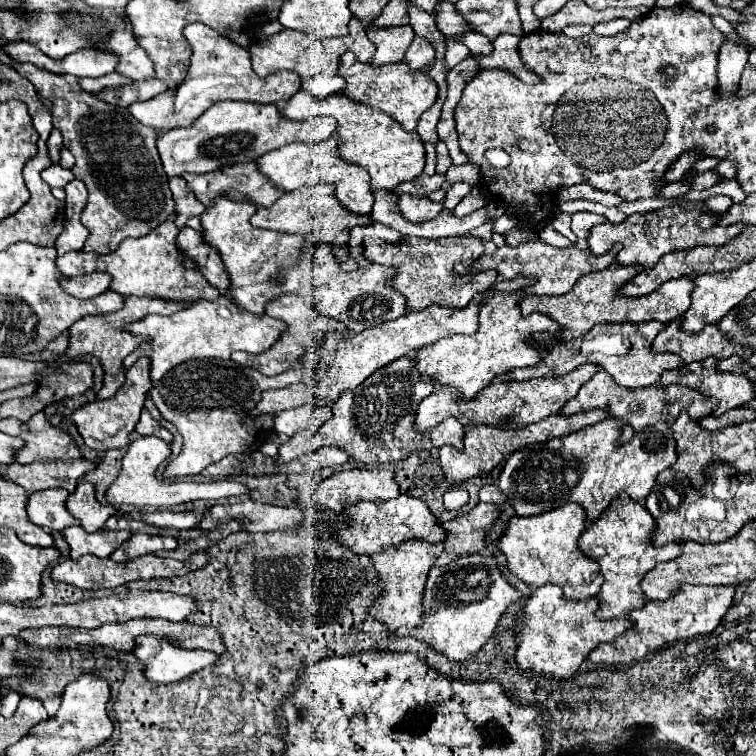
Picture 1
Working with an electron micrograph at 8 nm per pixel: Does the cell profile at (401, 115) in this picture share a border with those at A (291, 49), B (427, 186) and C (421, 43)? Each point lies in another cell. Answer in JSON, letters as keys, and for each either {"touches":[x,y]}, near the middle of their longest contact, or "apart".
{"A":{"touches":[339,62]},"B":"apart","C":{"touches":[414,69]}}

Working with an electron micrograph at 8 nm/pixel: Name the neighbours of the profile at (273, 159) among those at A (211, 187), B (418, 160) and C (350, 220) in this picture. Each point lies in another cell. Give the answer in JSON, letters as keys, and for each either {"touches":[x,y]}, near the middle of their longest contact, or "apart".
{"A":{"touches":[268,178]},"B":{"touches":[353,163]},"C":{"touches":[335,195]}}

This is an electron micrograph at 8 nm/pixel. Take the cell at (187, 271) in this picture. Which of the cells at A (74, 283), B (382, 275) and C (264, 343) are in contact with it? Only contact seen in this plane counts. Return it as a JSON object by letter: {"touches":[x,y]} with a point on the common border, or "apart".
{"A":{"touches":[91,273]},"B":"apart","C":{"touches":[207,299]}}

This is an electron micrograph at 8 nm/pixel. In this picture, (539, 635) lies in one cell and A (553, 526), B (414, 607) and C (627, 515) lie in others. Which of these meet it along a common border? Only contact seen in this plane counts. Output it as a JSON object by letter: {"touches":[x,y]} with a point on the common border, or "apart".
{"A":{"touches":[563,592]},"B":"apart","C":{"touches":[606,619]}}

